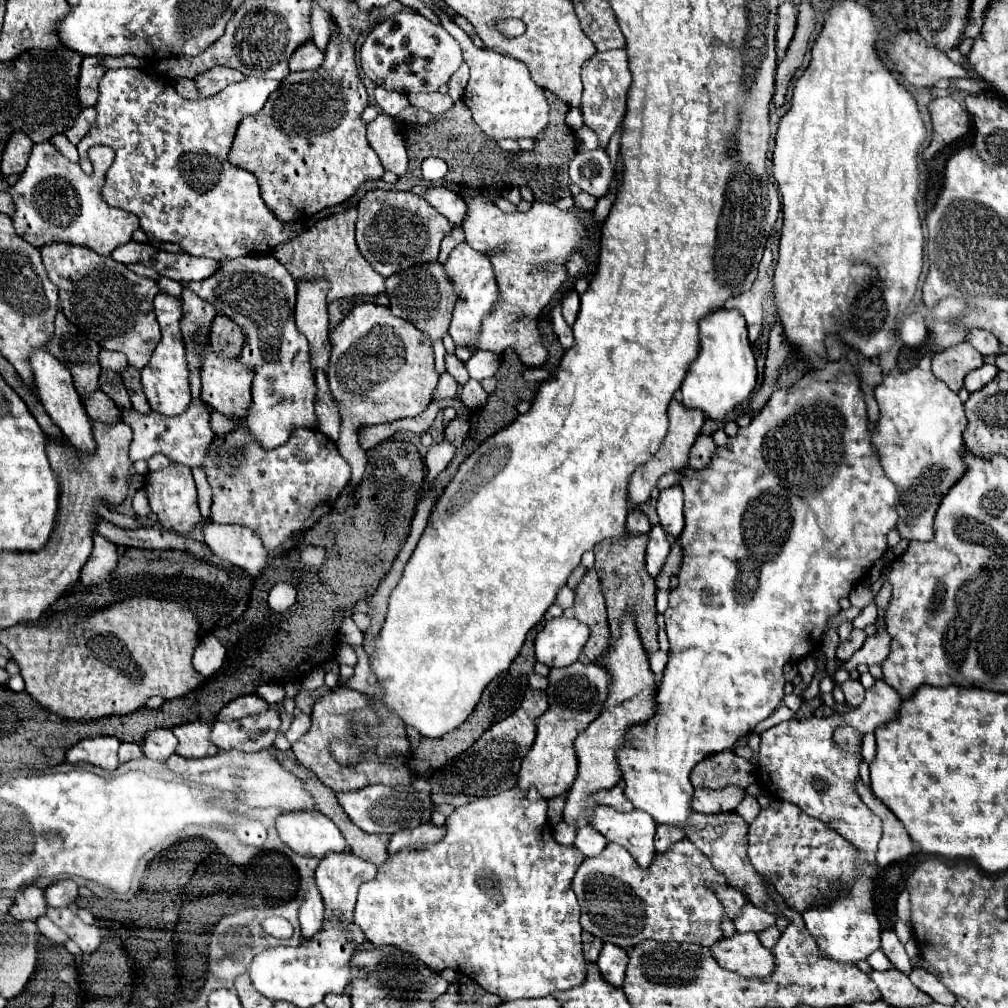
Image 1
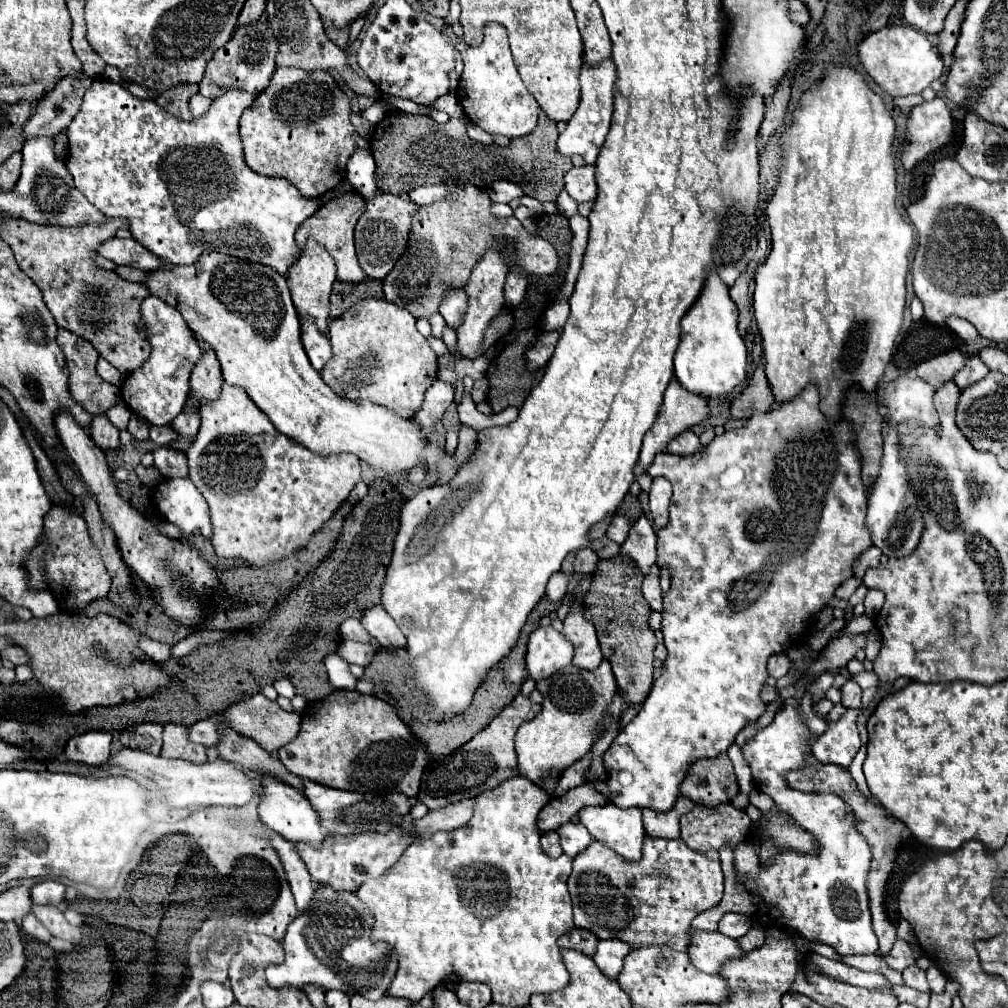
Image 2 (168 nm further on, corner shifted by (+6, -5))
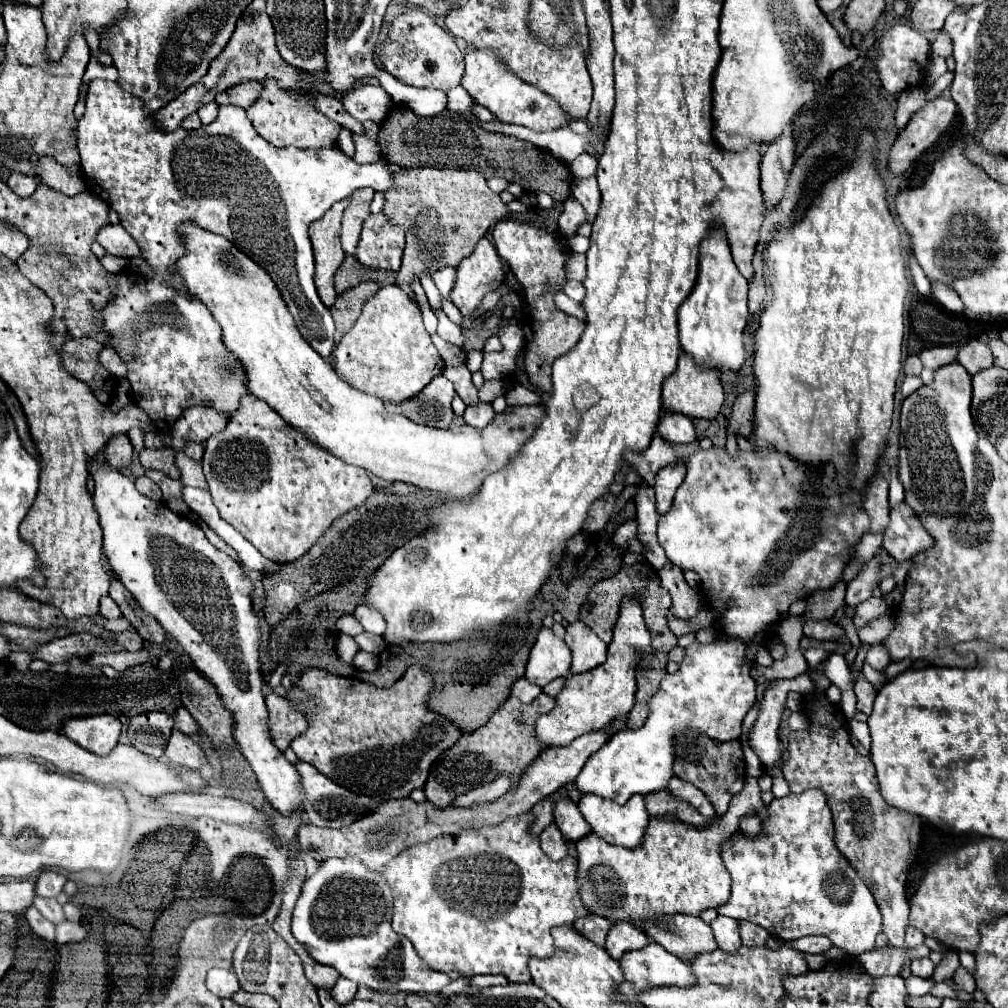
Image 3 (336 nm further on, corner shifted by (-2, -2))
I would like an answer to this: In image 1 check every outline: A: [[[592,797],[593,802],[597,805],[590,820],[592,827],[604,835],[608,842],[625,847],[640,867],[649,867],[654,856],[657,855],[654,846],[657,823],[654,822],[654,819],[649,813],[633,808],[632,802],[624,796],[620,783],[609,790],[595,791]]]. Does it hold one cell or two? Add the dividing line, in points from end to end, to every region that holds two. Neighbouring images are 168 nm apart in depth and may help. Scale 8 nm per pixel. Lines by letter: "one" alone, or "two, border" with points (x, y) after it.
A: two, border (597, 806), (604, 804), (622, 811), (633, 808)

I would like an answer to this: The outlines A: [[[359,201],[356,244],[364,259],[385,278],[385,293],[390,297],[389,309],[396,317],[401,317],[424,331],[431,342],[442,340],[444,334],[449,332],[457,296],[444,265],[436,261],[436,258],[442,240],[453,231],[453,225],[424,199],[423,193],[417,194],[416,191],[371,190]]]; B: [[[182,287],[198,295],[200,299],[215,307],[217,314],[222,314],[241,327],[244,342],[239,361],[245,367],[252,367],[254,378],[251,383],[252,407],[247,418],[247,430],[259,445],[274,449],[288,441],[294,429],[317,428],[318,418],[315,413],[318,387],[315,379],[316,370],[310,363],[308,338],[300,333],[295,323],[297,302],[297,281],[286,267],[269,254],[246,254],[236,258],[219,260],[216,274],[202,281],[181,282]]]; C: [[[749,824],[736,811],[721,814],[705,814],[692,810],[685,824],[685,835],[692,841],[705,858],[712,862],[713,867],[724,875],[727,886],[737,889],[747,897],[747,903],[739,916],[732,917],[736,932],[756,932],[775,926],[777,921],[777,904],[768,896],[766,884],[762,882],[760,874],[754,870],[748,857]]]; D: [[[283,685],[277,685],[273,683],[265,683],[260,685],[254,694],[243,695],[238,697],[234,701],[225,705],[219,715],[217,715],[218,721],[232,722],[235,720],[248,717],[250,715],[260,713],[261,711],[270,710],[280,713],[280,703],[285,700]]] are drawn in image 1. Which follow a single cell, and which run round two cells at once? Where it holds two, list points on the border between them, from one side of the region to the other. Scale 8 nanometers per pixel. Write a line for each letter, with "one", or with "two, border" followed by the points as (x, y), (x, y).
A: two, border (435, 260), (418, 262), (384, 277)
B: one
C: two, border (747, 901), (749, 900), (756, 906), (760, 906), (776, 915)
D: two, border (254, 692), (267, 702), (275, 702), (277, 704)

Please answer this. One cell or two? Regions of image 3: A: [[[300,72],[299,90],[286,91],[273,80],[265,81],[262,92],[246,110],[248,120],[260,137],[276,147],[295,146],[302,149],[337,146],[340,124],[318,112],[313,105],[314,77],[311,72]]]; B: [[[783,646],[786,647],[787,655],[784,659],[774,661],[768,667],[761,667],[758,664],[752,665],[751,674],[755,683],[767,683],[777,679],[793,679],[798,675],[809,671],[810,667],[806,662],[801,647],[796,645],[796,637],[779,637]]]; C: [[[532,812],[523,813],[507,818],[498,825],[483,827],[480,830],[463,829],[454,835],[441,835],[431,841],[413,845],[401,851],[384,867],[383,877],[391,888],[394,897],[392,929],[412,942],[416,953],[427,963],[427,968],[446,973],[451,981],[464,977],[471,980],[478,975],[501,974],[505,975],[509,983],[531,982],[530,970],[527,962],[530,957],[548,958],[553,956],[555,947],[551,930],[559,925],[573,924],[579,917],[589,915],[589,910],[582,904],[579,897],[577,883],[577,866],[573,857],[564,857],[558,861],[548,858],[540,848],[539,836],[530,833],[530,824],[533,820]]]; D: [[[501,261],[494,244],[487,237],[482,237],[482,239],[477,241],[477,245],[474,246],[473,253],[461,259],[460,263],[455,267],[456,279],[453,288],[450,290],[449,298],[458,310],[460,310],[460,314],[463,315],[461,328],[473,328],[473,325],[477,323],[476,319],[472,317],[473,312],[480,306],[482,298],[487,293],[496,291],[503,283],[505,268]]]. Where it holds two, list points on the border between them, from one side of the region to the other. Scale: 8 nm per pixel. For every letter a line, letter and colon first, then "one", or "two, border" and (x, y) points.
A: one
B: one
C: one
D: one

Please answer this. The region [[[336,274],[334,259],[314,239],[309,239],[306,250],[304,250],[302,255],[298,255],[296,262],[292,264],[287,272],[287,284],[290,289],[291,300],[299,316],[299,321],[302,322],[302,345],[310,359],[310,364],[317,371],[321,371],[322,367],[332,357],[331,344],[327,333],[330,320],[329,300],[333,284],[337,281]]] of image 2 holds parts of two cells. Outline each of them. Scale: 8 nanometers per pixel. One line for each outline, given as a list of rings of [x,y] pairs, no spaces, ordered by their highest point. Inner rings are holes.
[[[309,239],[306,250],[304,250],[302,255],[298,255],[296,262],[292,264],[287,272],[287,284],[290,289],[292,303],[299,316],[299,321],[313,320],[319,332],[324,335],[327,335],[329,331],[329,300],[333,284],[337,281],[336,274],[334,259],[314,239]]]
[[[307,319],[301,323],[301,338],[310,364],[317,371],[321,371],[322,367],[332,357],[329,337],[319,332],[313,320]]]

